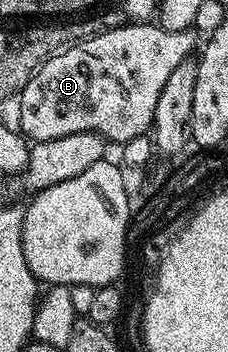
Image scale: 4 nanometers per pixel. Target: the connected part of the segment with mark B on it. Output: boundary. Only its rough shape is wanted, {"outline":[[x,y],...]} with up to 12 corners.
{"outline":[[127,23],[48,59],[17,98],[34,143],[154,124],[192,34]]}

